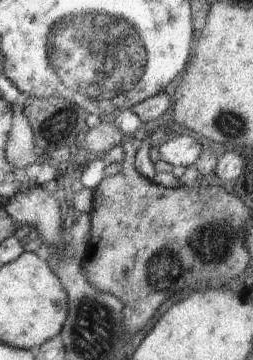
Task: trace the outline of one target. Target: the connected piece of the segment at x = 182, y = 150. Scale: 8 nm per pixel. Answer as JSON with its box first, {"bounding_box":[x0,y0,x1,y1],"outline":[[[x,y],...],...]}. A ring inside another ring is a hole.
{"bounding_box":[154,135,207,169],"outline":[[[177,135],[157,146],[154,150],[154,158],[164,160],[175,167],[187,169],[195,164],[207,146],[199,144],[192,136]]]}

